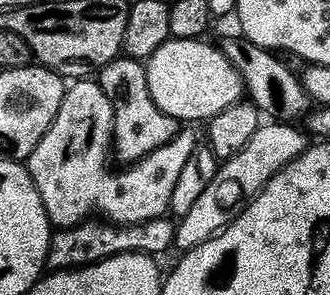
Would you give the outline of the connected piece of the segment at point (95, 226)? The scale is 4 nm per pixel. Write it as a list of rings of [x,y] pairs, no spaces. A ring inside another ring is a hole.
[[[90,217],[73,227],[63,227],[50,234],[45,266],[49,271],[72,271],[75,267],[86,267],[128,251],[161,257],[165,250],[173,247],[174,226],[174,220],[169,217],[146,223],[110,223],[101,217]]]

